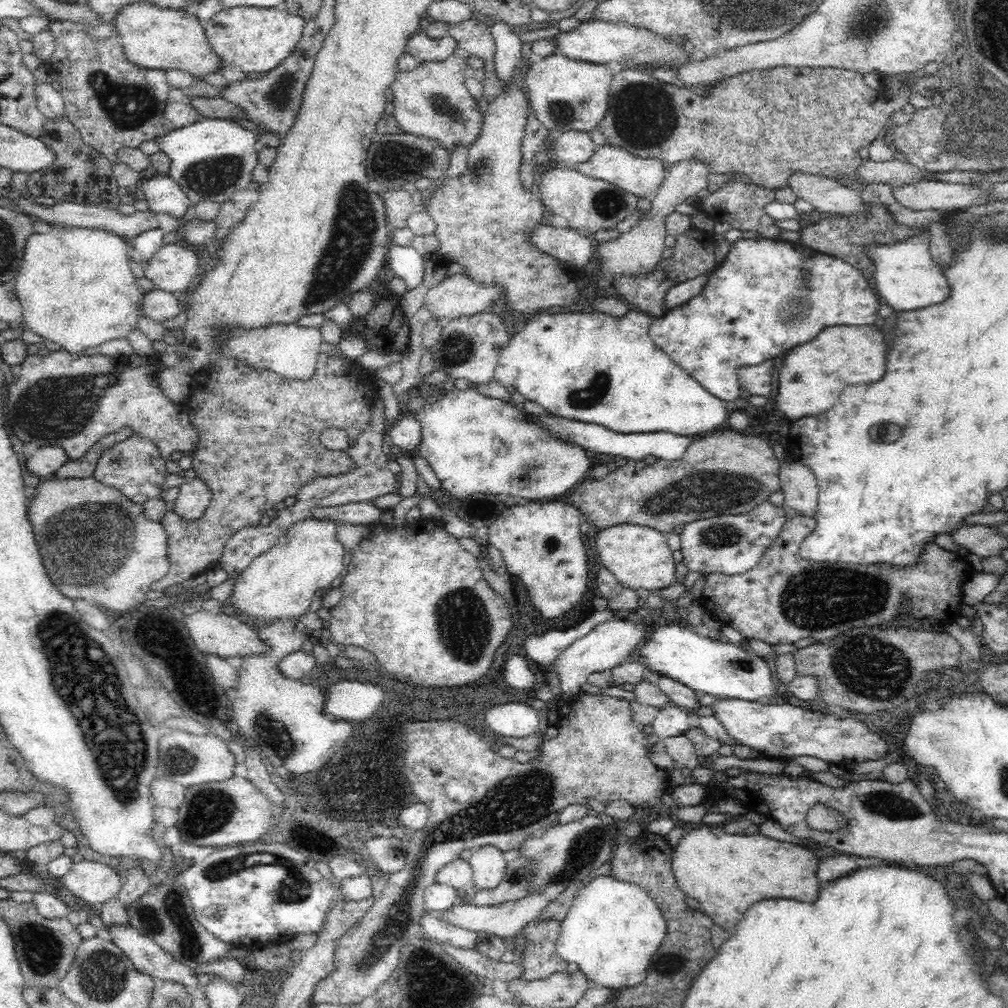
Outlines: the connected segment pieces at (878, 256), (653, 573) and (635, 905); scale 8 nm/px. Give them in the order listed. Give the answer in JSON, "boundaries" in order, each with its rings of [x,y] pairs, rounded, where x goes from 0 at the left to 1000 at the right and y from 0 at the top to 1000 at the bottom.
{"boundaries":[[[[920,225],[914,233],[903,234],[887,242],[861,242],[855,248],[863,257],[863,261],[867,262],[865,271],[867,288],[887,310],[914,307],[934,301],[940,296],[942,285],[938,271],[929,260],[925,259],[925,253],[921,248],[923,235],[922,225]]],[[[614,520],[605,524],[597,525],[589,533],[593,556],[595,560],[617,579],[620,583],[649,586],[661,584],[670,577],[670,558],[668,548],[663,543],[659,529],[652,525],[633,522],[630,520]]],[[[595,869],[577,879],[557,913],[551,943],[571,958],[586,975],[601,980],[631,978],[639,972],[647,946],[661,929],[661,914],[648,891],[630,877]]]]}

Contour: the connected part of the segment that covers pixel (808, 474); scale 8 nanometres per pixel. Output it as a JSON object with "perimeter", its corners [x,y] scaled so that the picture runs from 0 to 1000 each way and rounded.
{"perimeter":[[[773,452],[775,486],[779,490],[780,504],[792,511],[808,513],[813,493],[810,471],[799,460]]]}

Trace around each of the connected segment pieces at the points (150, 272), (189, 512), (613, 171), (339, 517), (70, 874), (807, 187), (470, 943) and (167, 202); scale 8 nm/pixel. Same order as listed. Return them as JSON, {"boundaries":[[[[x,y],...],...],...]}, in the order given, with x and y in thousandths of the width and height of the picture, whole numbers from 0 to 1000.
{"boundaries":[[[[177,240],[164,242],[149,258],[142,262],[143,275],[151,279],[151,286],[165,290],[183,290],[191,284],[196,273],[196,253]]],[[[194,473],[190,478],[178,482],[178,490],[172,503],[173,509],[183,518],[192,518],[203,511],[210,496],[209,486],[199,474]]],[[[599,143],[591,146],[585,158],[575,163],[570,163],[569,170],[577,172],[582,176],[590,176],[603,182],[613,184],[617,188],[626,190],[634,196],[646,195],[660,178],[660,164],[652,156],[632,156],[620,148],[609,147],[607,144]]],[[[351,498],[338,500],[335,502],[321,502],[319,504],[310,504],[309,513],[319,516],[327,514],[337,520],[372,520],[377,518],[381,507],[368,498]]],[[[86,853],[72,856],[58,875],[81,895],[96,900],[116,890],[122,878],[120,869],[109,859]]],[[[792,171],[780,183],[794,198],[802,200],[812,210],[828,214],[854,213],[859,206],[851,188],[839,186],[833,178]]],[[[421,903],[418,907],[418,927],[422,931],[446,936],[448,938],[459,941],[468,941],[472,938],[472,926],[460,923],[452,918],[438,913],[435,907]]],[[[153,174],[141,182],[143,198],[147,200],[148,208],[181,217],[188,206],[185,191],[166,174]]]]}

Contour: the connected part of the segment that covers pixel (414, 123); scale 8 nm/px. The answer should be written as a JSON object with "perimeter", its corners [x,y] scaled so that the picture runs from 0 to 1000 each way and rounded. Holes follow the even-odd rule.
{"perimeter":[[[451,53],[435,62],[417,62],[413,68],[405,71],[395,70],[387,87],[391,92],[391,116],[401,132],[419,135],[422,138],[435,137],[435,143],[444,149],[450,141],[467,145],[475,135],[478,113],[472,107],[460,78],[462,57]],[[456,137],[456,139],[454,139]]]}

